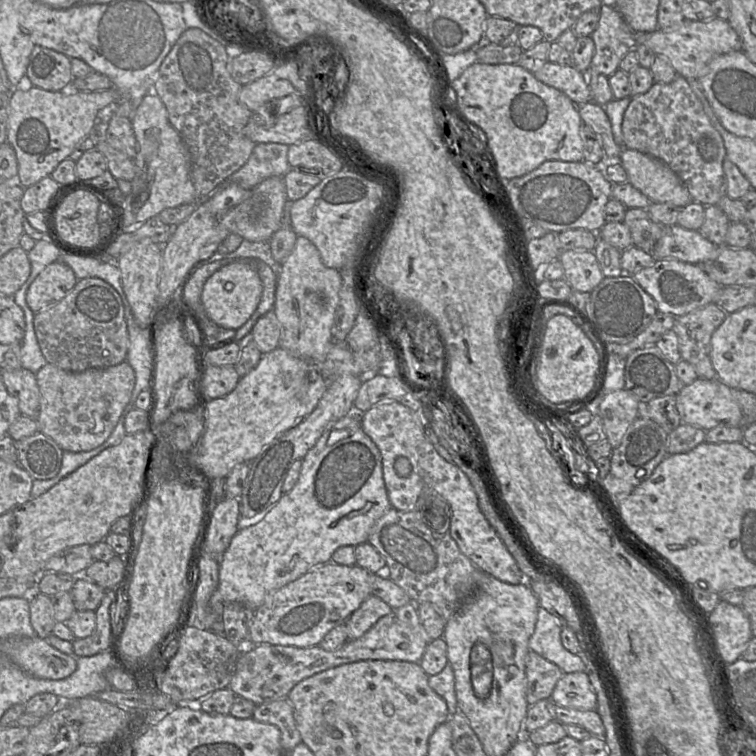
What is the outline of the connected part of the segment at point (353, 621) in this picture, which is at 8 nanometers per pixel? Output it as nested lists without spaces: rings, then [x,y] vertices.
[[[370,595],[344,622],[348,640],[364,635],[380,618],[390,614],[393,608],[377,596]]]

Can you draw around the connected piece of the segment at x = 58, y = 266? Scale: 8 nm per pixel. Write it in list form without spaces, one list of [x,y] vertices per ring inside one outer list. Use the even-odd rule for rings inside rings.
[[[57,260],[47,265],[31,283],[26,303],[33,313],[41,312],[65,298],[77,281],[73,270]]]

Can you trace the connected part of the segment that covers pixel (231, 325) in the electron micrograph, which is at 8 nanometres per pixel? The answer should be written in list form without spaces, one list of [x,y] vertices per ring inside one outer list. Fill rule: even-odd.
[[[235,261],[223,266],[205,282],[201,302],[210,321],[213,332],[225,333],[224,329],[237,330],[244,325],[255,312],[263,291],[261,279],[247,261]]]

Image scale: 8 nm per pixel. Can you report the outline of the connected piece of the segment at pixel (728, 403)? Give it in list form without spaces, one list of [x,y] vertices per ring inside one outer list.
[[[697,378],[693,383],[684,385],[676,395],[676,407],[681,422],[701,428],[705,431],[718,426],[742,427],[744,415],[732,395],[732,389],[714,379]]]

